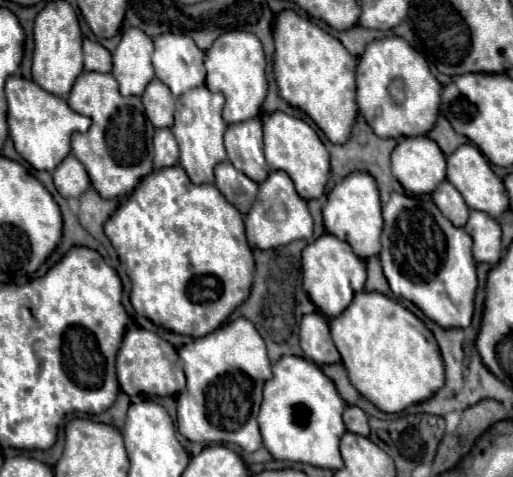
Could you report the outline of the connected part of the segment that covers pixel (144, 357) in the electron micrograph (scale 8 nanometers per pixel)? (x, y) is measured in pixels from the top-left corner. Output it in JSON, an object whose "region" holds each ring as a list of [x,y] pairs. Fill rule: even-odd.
{"region":[[[135,327],[129,329],[123,337],[121,349],[116,358],[116,375],[121,389],[127,395],[176,396],[186,386],[186,377],[177,364],[179,354],[175,347],[159,337],[153,331]]]}

